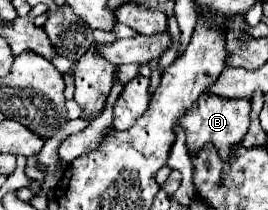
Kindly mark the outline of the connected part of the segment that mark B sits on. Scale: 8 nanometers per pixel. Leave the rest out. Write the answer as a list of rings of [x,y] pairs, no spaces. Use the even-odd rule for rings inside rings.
[[[205,91],[195,101],[195,107],[191,107],[191,111],[187,111],[187,115],[183,115],[181,125],[187,135],[189,151],[197,151],[205,143],[213,143],[215,149],[219,151],[219,155],[223,159],[229,159],[231,149],[235,149],[235,145],[245,137],[245,133],[249,129],[249,101],[247,99],[219,99],[217,95],[207,95],[207,91]]]

